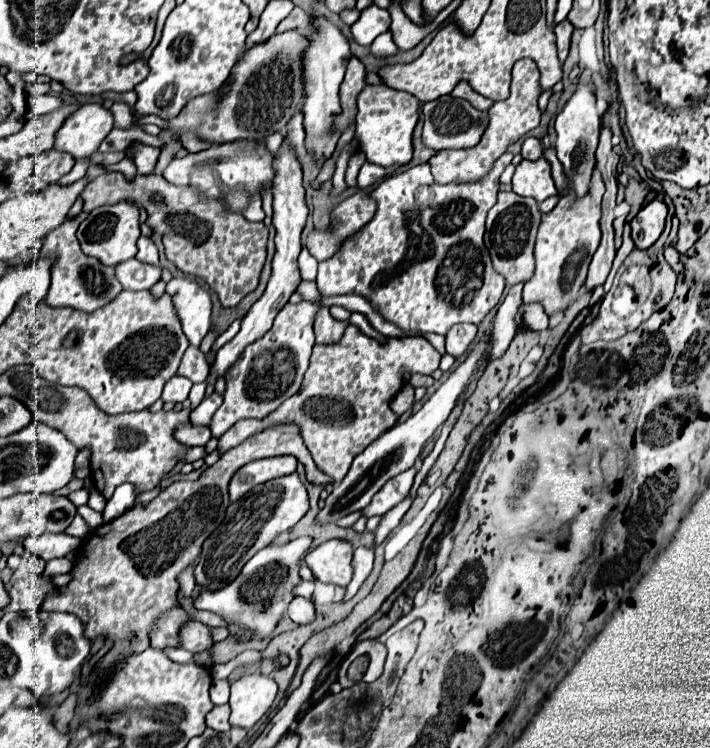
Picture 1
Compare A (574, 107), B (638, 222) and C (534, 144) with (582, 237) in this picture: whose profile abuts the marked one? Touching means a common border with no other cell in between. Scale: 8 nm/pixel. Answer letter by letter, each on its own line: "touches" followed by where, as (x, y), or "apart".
A: touches (589, 187)
B: apart
C: apart

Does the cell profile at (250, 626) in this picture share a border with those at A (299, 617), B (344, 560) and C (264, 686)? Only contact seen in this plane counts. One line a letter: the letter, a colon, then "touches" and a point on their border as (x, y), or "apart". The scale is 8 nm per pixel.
A: touches (290, 604)
B: touches (304, 557)
C: apart

